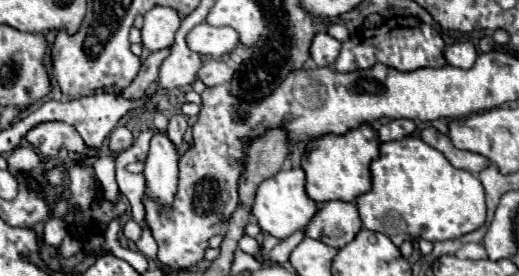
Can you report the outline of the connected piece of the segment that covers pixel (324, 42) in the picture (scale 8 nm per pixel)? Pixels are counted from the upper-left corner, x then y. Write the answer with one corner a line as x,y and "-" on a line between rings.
320,31
312,41
310,55
318,67
330,67
330,65
334,65
336,57
340,53
340,47
342,47
342,43
338,39
328,35
326,31

